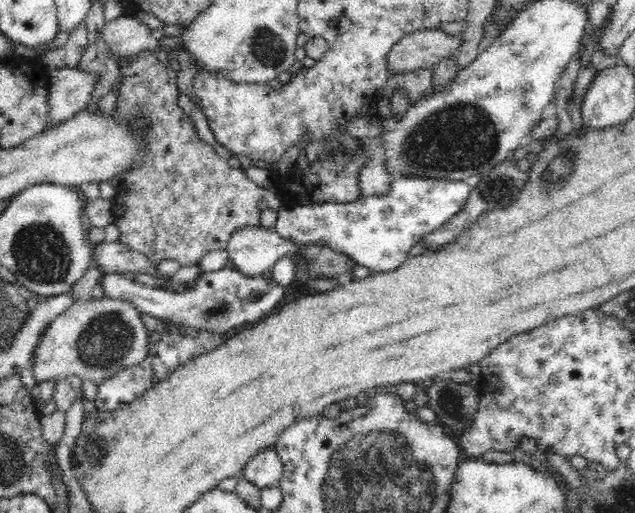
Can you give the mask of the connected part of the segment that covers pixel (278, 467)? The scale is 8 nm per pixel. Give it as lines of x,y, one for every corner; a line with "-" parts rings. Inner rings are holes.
274,447
268,448
250,458
240,477
262,489
278,485
283,468
283,462

